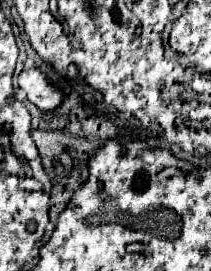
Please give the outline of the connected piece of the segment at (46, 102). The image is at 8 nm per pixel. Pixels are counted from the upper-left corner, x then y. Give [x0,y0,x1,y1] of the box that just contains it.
[19,68,61,110]

